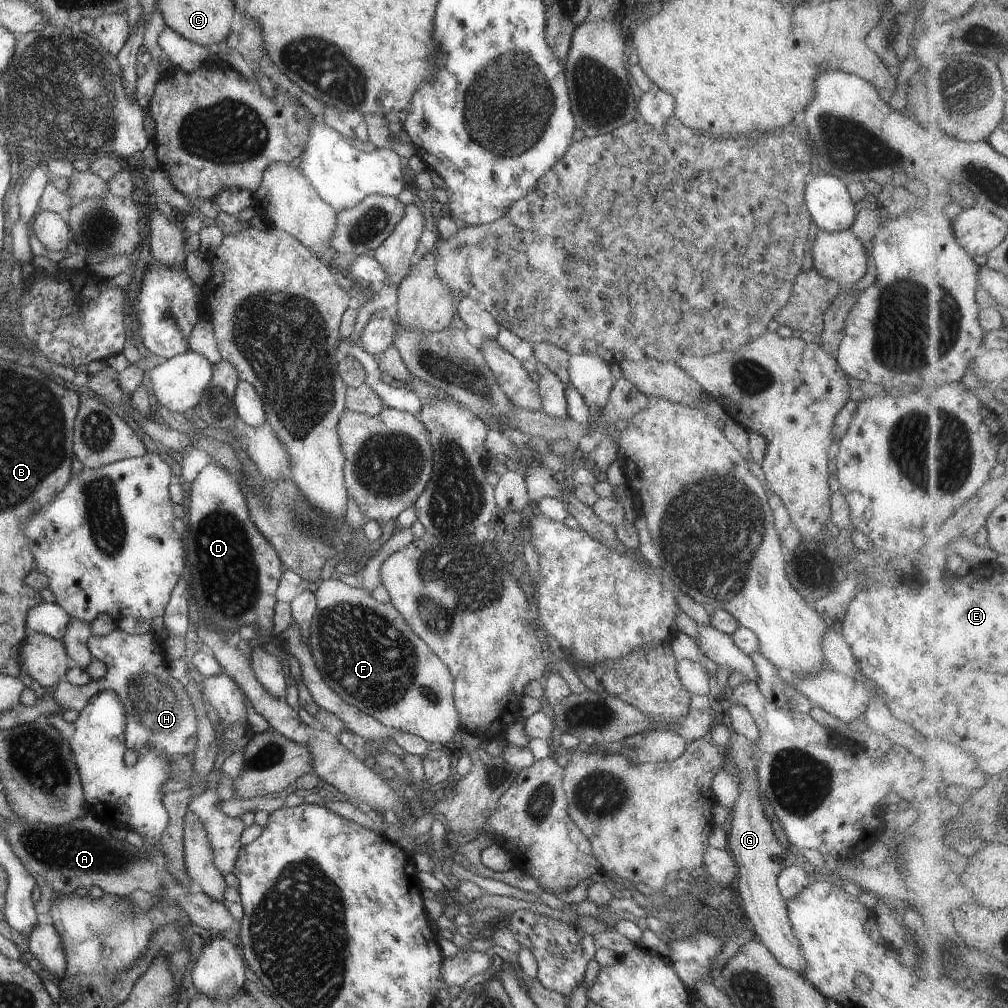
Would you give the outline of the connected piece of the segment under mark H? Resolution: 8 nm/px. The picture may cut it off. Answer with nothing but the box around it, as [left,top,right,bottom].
[49,628,196,757]

